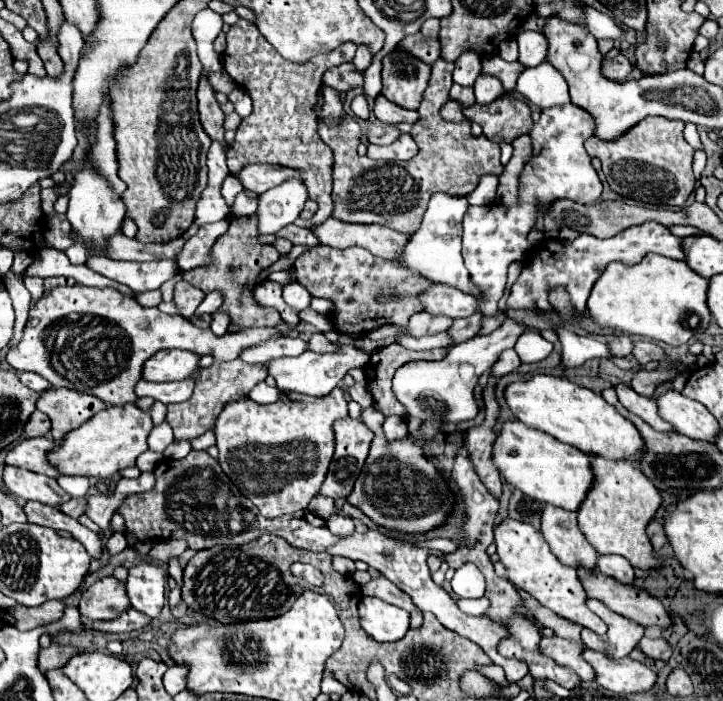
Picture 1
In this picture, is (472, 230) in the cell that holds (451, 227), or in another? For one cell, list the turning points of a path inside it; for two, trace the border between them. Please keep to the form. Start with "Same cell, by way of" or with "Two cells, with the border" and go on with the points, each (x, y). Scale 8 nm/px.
Two cells, with the border (475, 285), (471, 282), (469, 271), (465, 266), (462, 257), (463, 218), (465, 217), (465, 214), (467, 214), (469, 208), (471, 208), (472, 205)

